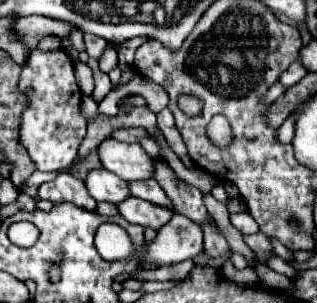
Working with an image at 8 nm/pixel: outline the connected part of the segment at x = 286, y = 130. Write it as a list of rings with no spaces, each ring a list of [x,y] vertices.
[[[289,117],[289,119],[279,127],[279,139],[281,139],[283,143],[291,143],[293,135],[295,135],[295,117]]]

